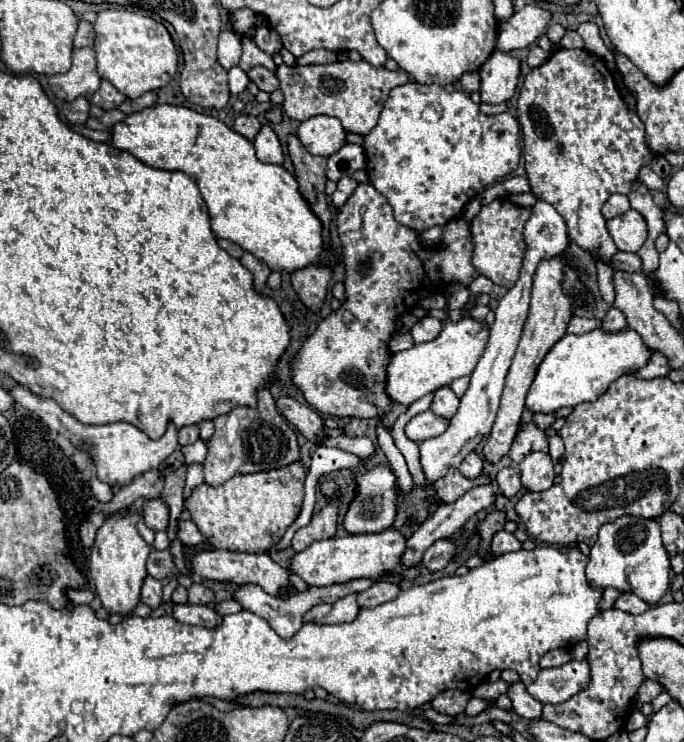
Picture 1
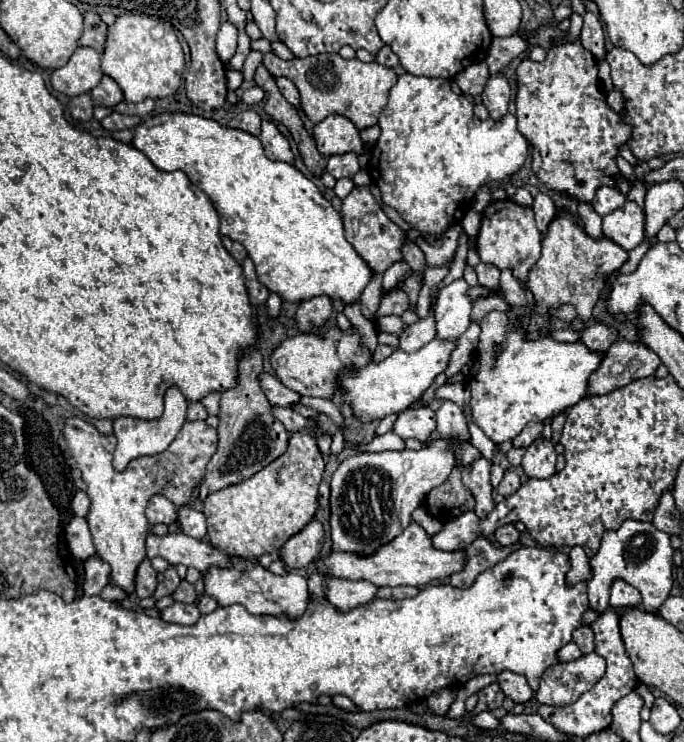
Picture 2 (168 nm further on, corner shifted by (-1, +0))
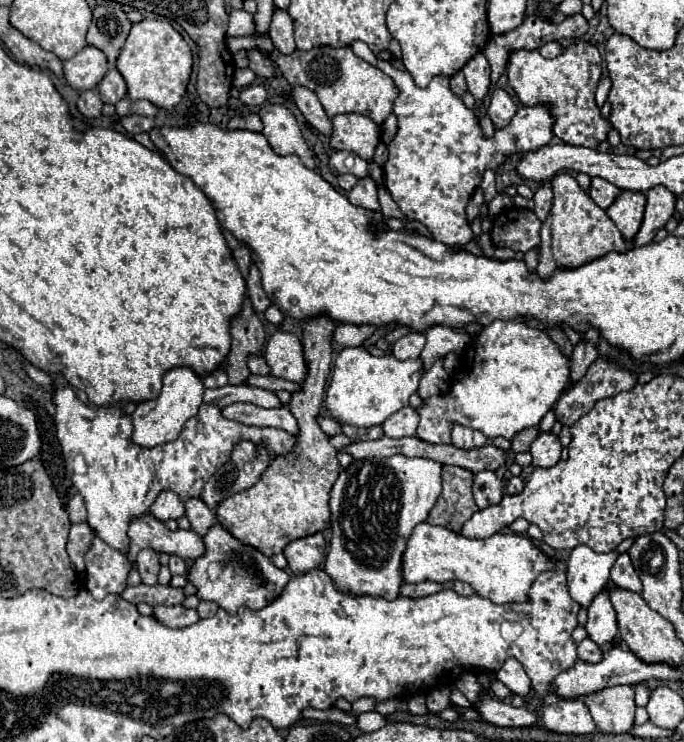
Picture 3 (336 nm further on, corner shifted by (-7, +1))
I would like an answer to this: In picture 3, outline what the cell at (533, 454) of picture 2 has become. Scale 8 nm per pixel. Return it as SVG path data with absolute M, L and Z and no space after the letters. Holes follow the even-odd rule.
M540 433L530 447L532 465L534 467L554 467L560 461L560 451L562 451L562 445L556 435Z

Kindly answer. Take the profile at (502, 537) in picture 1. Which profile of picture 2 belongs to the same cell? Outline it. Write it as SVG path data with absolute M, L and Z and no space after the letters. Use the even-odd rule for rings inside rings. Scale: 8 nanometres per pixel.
M506 524L506 526L500 526L500 528L494 532L494 538L496 538L502 546L512 546L512 544L518 542L520 532L516 530L514 524Z

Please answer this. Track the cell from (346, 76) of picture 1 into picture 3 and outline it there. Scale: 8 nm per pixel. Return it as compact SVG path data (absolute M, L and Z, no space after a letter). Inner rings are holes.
M316 47L310 51L296 49L292 55L272 51L270 57L290 85L304 85L316 93L330 119L340 113L362 113L376 125L382 125L384 119L392 113L392 101L398 95L394 81L378 67L356 57L350 47Z

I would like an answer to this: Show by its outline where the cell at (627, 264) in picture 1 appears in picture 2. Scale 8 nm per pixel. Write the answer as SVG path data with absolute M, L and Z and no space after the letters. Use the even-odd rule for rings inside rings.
M558 210L556 218L550 222L546 234L542 236L542 256L530 268L530 274L528 274L528 286L536 298L532 322L528 328L528 338L542 336L538 330L546 326L548 308L552 306L572 304L576 306L578 318L582 322L588 322L592 316L592 308L604 290L606 276L614 274L626 260L628 260L628 254L622 246L618 246L606 236L590 238L576 224L570 212Z

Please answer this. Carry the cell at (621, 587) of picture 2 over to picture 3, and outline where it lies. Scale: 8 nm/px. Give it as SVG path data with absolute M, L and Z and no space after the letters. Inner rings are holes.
M622 553L616 559L616 563L610 571L610 583L618 589L626 589L626 591L632 591L632 593L642 591L642 583L640 583L640 579L638 579L638 575L636 575L632 563L630 563L628 553Z

